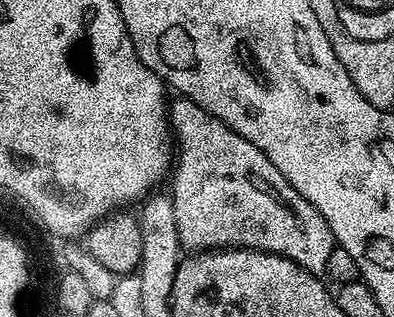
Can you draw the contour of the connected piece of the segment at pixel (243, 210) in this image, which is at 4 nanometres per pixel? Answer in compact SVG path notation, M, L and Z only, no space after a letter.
M183 97L173 100L166 115L171 130L173 127L180 138L180 156L176 159L176 172L172 175L170 198L174 205L174 225L181 248L188 253L213 249L269 251L284 255L314 276L323 276L326 261L338 245L332 230L328 228L326 217L322 217L322 213L318 213L318 209L314 209L314 205L310 205L310 201L306 201L306 197L302 197L282 173L278 173L274 161L270 161L270 157L266 157L258 145L234 133L234 129L218 121L218 117L206 113L206 109L194 105L194 101Z

